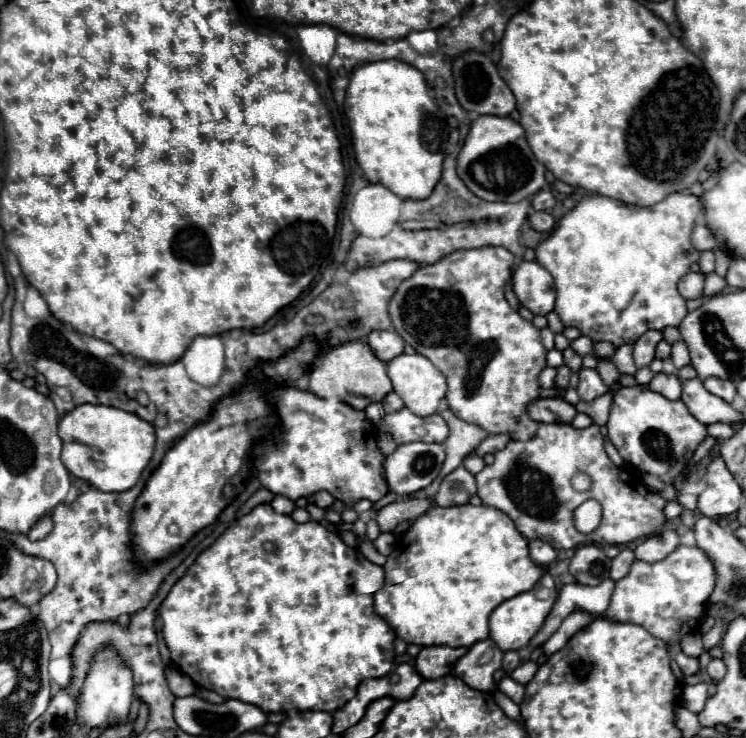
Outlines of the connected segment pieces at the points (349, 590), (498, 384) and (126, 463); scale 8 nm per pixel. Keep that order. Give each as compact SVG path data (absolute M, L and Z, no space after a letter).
M269 504L253 508L249 514L241 516L235 526L229 526L209 548L205 548L193 566L173 584L167 598L161 602L159 618L161 618L161 634L169 646L171 662L187 674L197 686L213 690L221 694L225 700L235 698L247 704L261 708L263 712L289 712L289 710L323 710L335 712L357 694L357 686L369 678L381 678L393 668L393 640L395 634L373 612L373 594L383 588L383 568L369 562L357 548L349 548L339 534L327 530L319 522L297 524L291 516L275 514Z
M483 246L483 248L469 248L469 250L455 250L447 256L443 256L439 262L435 264L425 264L425 266L419 266L419 270L401 282L401 286L397 288L397 292L393 294L391 302L389 302L389 316L393 320L393 326L395 326L395 332L409 344L413 346L419 354L427 356L447 378L447 404L451 408L451 412L465 420L465 422L473 422L481 428L485 428L489 434L497 434L497 432L513 432L513 440L529 440L529 436L533 436L533 432L537 432L537 422L529 418L527 414L527 406L539 398L539 382L537 382L537 376L539 372L547 366L545 362L545 346L541 344L541 338L539 338L539 330L525 318L519 316L517 310L513 310L509 306L509 302L505 300L505 280L511 278L511 268L515 268L517 264L517 258L505 250L505 248L495 248L495 246Z
M83 404L61 418L59 438L63 440L61 460L73 476L103 492L125 492L137 484L153 456L155 428L131 412Z

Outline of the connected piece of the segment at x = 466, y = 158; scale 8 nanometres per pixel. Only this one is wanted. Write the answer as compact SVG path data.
M479 116L471 122L463 148L457 154L457 174L475 196L489 202L521 202L547 184L545 166L533 156L519 122L509 116Z

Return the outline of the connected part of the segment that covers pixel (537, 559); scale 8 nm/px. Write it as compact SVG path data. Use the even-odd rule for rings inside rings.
M529 540L529 558L537 566L545 568L545 566L549 566L557 558L557 554L555 554L555 550L549 544L545 544L541 540Z

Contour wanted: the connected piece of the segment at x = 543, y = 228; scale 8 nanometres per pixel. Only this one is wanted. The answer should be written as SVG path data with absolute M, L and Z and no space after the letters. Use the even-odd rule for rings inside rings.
M533 212L533 214L529 216L529 224L531 224L531 228L537 230L537 232L549 232L549 230L553 228L555 220L553 220L553 216L551 216L549 212Z

